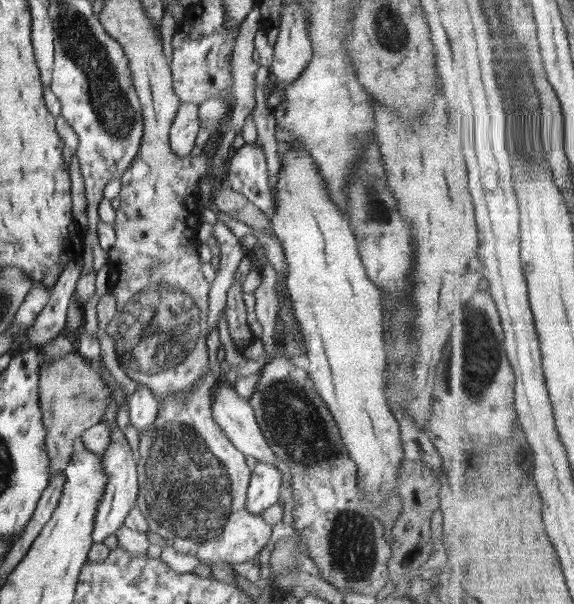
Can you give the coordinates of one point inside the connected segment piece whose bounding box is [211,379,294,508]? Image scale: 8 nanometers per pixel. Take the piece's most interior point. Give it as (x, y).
(236, 417)

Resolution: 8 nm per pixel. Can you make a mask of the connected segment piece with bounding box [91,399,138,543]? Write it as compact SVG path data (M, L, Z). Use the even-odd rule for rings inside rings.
M112 399L104 409L101 416L101 421L109 422L111 424L111 439L108 448L101 454L103 460L103 471L107 476L107 483L105 484L102 498L99 500L94 519L93 531L91 537L93 542L103 543L104 538L115 533L120 526L124 525L124 519L130 510L136 505L138 496L138 471L137 462L132 457L132 448L126 437L124 431L120 429L116 421L117 410L119 410L116 399Z

